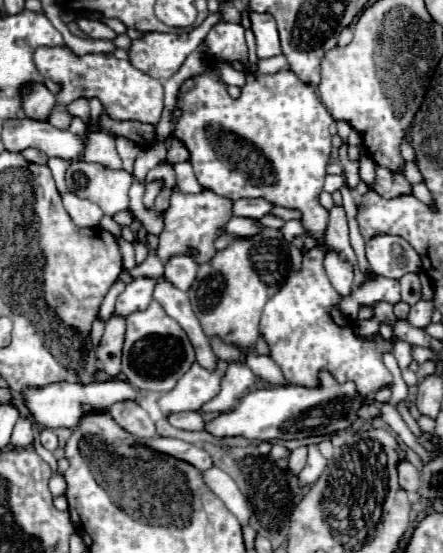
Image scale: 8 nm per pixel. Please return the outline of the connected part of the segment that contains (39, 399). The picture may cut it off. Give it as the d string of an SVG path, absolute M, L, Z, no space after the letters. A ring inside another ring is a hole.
M113 378L107 382L93 382L93 384L69 384L69 382L55 382L47 386L27 386L21 390L23 404L29 412L29 418L45 428L73 428L79 424L85 412L99 412L107 410L111 404L121 400L135 400L137 388L121 378Z

